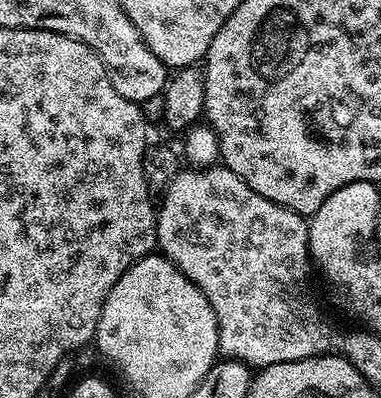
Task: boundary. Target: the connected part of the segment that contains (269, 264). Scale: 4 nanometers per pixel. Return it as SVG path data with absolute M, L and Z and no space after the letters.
M222 164L180 169L163 191L161 201L155 216L158 249L209 300L219 325L219 354L246 362L251 368L281 364L279 306L311 306L317 300L307 279L313 274L308 219L273 200L265 200Z

